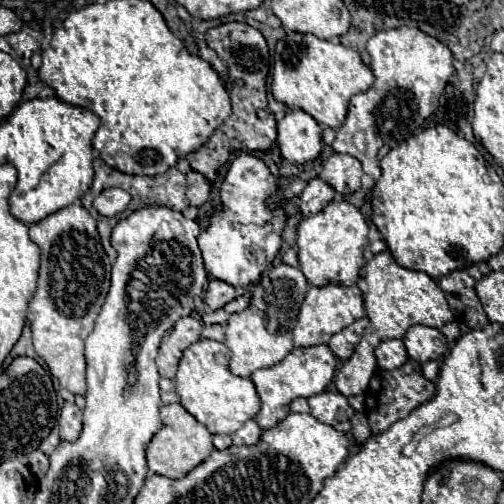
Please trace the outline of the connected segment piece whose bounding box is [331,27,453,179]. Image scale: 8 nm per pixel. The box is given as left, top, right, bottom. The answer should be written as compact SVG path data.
M413 27L379 31L367 41L367 51L371 55L371 71L375 75L375 83L369 91L359 93L351 99L345 123L337 129L337 137L331 147L337 153L349 153L357 157L363 171L379 179L379 149L383 145L393 147L409 139L437 109L439 95L443 93L453 73L453 55L443 43Z

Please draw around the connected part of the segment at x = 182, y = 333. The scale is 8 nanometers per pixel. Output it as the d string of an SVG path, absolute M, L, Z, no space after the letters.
M181 317L173 329L165 335L165 339L161 341L159 347L159 355L157 355L157 369L161 377L173 379L177 373L177 365L179 359L183 355L183 351L201 339L201 321L195 317Z

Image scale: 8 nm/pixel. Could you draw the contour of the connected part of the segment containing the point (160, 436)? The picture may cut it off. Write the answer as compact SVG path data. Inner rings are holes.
M179 403L161 405L161 421L163 427L153 435L153 439L147 445L149 471L169 479L181 479L193 467L197 467L209 457L209 453L213 451L213 443L211 443L213 435L207 431L205 425L197 423L197 419L193 419L193 415L189 415Z

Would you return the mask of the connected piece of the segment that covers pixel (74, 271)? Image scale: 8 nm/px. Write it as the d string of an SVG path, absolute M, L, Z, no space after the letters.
M69 205L53 215L49 219L41 219L41 223L29 225L29 237L31 241L41 249L41 269L39 269L39 281L37 291L29 303L29 313L33 315L31 321L31 333L33 333L33 347L37 355L47 363L53 377L59 379L61 387L65 387L71 393L85 395L87 383L85 383L85 339L93 331L95 317L99 315L105 297L109 293L109 281L111 281L111 263L109 257L101 245L95 219L89 215L89 211L83 205Z

